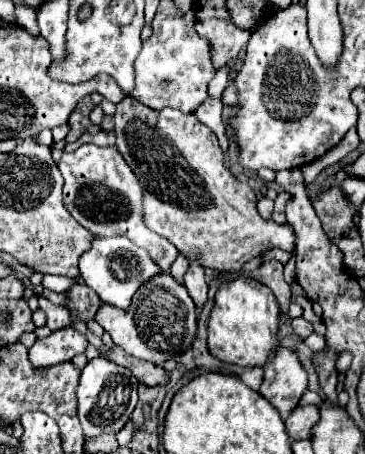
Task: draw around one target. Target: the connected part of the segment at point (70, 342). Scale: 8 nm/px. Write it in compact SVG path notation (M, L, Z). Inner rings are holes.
M75 329L53 331L49 337L37 339L29 349L29 361L35 369L59 365L71 361L71 357L83 353L87 349L87 339L83 333Z

